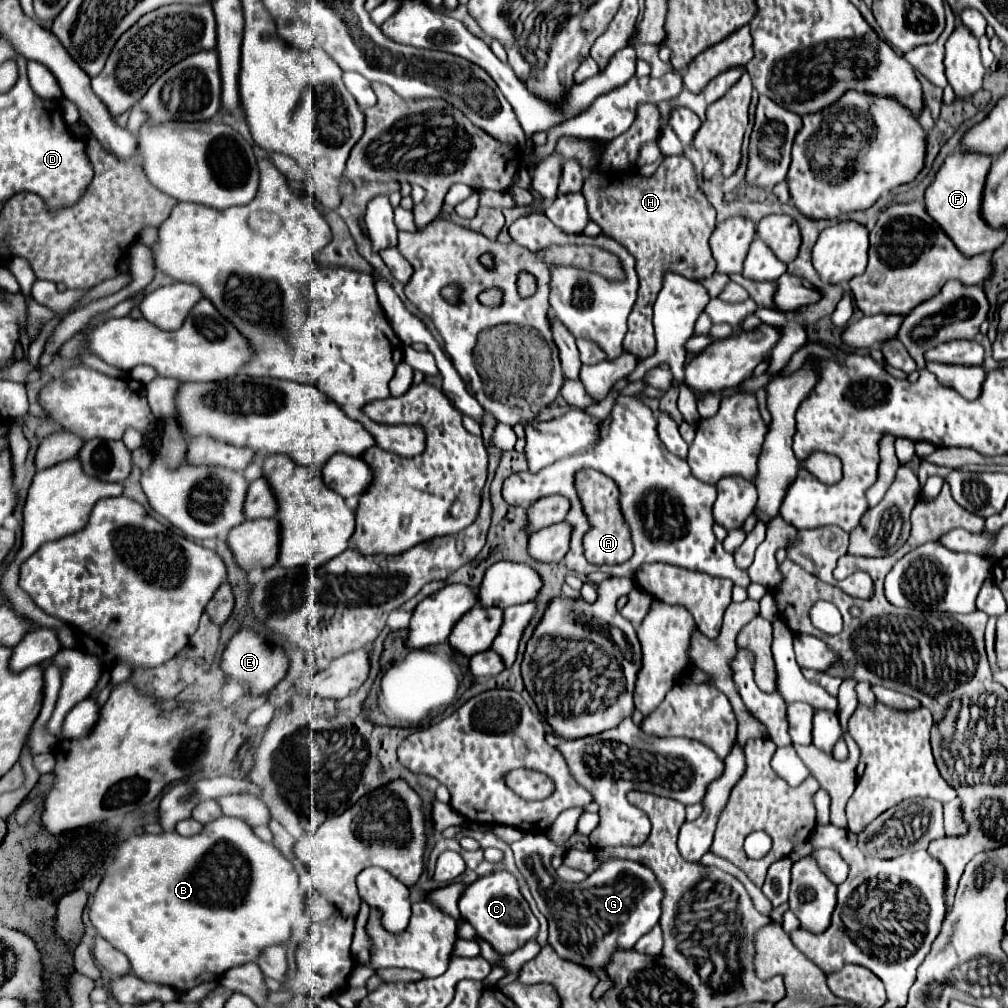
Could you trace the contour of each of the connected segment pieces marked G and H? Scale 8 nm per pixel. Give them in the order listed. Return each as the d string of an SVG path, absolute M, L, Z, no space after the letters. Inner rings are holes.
M525 834L519 842L511 844L515 864L527 880L537 908L549 922L551 948L563 960L575 960L575 964L585 964L585 968L597 972L599 982L593 990L593 1000L599 1000L613 986L605 964L611 962L617 948L633 948L635 942L659 922L663 890L649 868L629 860L607 860L589 880L581 884L565 882L551 866L555 848L557 846L553 846L545 834Z
M667 156L659 164L659 168L655 170L655 174L651 178L641 178L639 174L633 174L633 172L615 178L615 176L599 174L597 170L593 170L589 174L589 178L585 180L583 196L587 200L589 218L593 222L597 222L607 236L611 236L613 240L623 244L629 250L629 254L633 254L637 260L635 270L639 276L639 296L637 296L635 306L627 320L627 334L623 340L623 348L625 348L625 352L633 354L635 358L645 360L655 354L651 308L661 290L665 272L675 272L675 274L681 274L695 282L711 278L715 272L715 260L709 250L709 236L713 234L713 228L715 228L715 208L707 202L705 194L699 190L693 164L685 156Z

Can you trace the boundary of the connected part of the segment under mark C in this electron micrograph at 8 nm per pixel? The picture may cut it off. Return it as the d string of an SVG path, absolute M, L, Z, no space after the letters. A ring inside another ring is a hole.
M509 872L489 874L467 886L467 890L459 900L459 912L477 930L477 934L487 938L487 942L500 954L521 948L527 940L533 940L539 932L539 922L529 910L525 898L521 896L517 880Z

